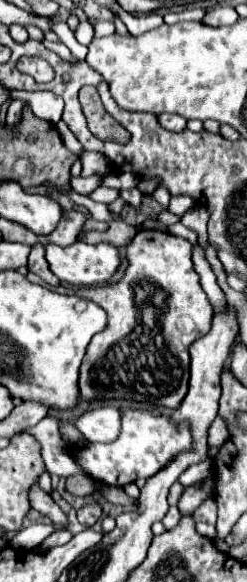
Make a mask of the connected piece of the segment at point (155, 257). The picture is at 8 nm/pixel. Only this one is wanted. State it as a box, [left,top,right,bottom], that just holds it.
[53,230,213,408]

